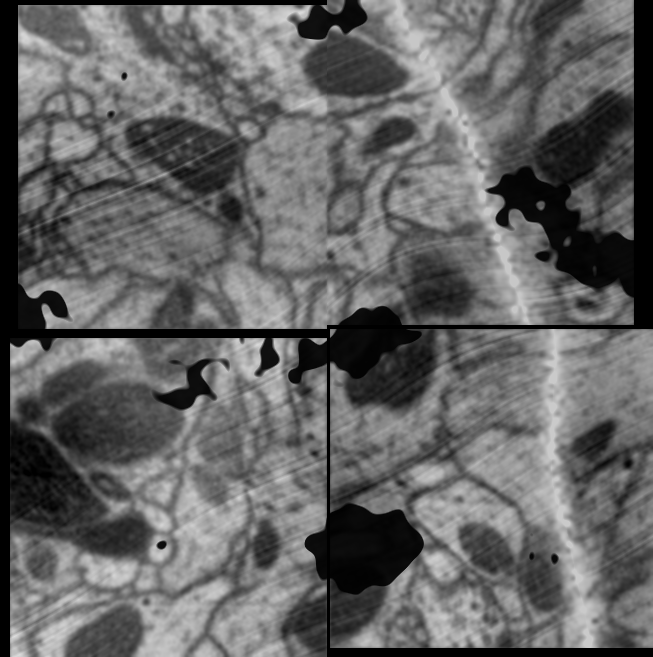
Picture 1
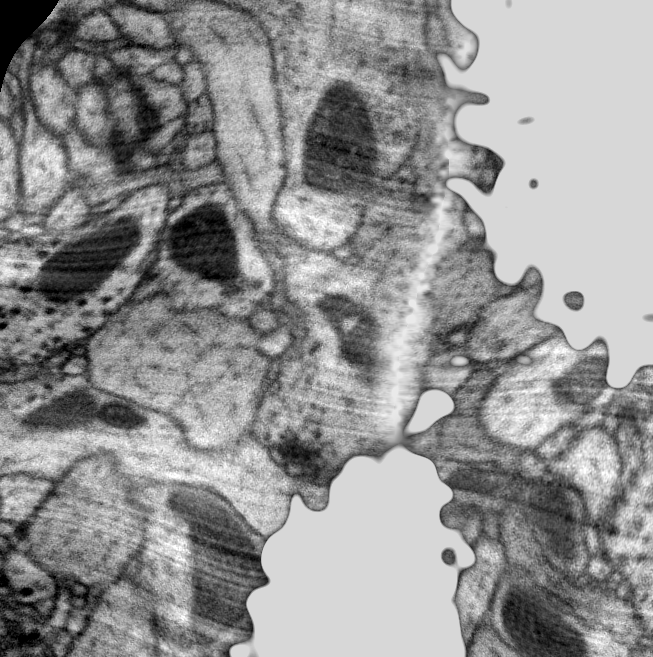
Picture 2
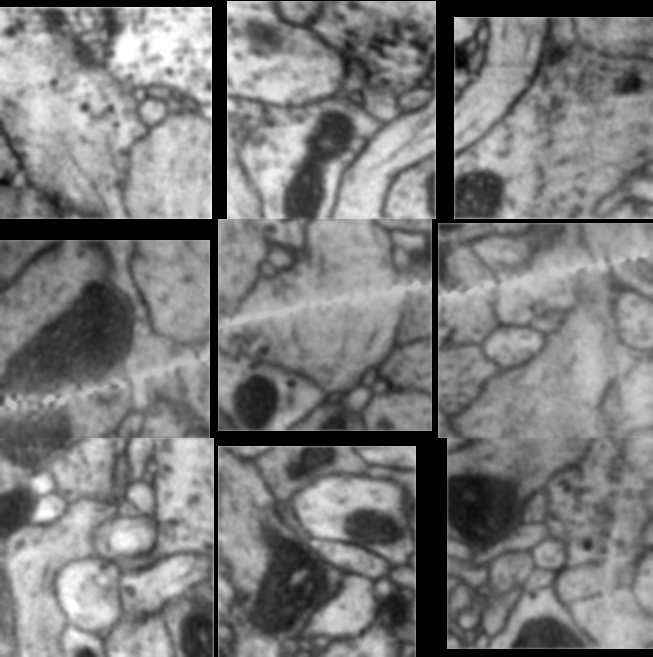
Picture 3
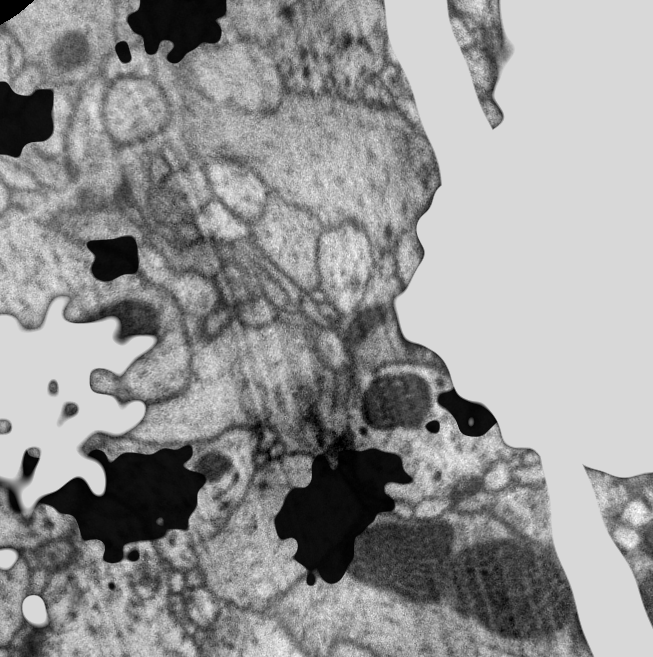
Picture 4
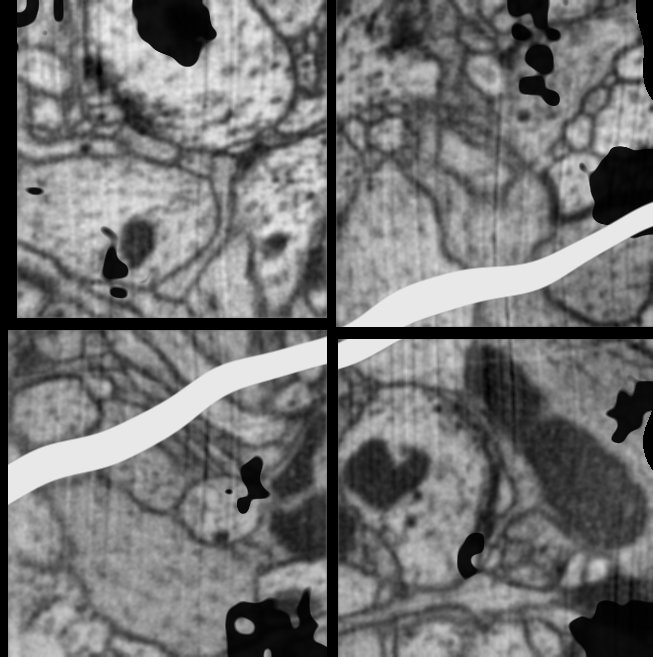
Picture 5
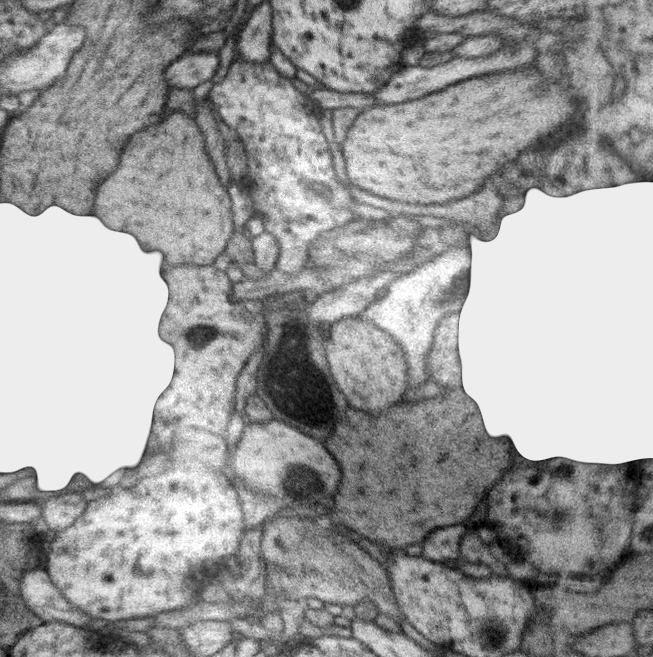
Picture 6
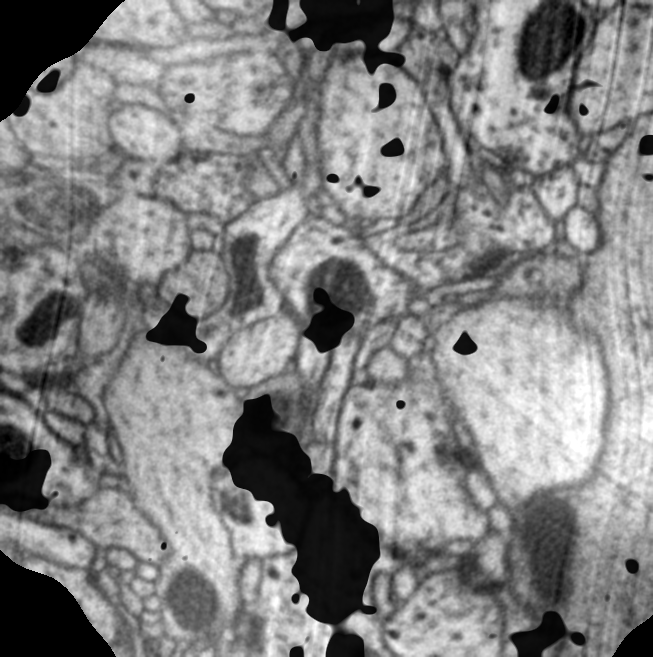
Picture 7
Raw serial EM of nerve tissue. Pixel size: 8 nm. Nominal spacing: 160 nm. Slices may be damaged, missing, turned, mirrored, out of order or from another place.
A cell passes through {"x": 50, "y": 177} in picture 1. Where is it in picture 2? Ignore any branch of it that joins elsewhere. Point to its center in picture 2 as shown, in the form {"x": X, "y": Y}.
{"x": 29, "y": 581}

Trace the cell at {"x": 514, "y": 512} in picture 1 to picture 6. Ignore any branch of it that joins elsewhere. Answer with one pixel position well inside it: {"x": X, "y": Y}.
{"x": 278, "y": 459}

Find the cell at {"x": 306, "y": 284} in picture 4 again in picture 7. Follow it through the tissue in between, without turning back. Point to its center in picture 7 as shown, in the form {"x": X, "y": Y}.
{"x": 200, "y": 287}

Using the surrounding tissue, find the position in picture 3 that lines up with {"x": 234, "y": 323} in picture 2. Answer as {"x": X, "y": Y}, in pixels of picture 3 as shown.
{"x": 270, "y": 218}

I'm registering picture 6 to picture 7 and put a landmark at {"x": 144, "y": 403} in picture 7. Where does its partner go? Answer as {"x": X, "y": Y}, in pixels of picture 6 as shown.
{"x": 421, "y": 493}

